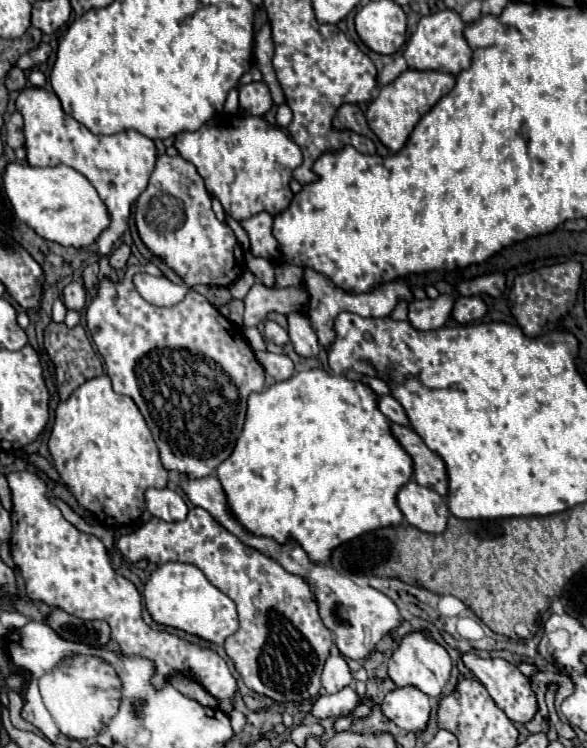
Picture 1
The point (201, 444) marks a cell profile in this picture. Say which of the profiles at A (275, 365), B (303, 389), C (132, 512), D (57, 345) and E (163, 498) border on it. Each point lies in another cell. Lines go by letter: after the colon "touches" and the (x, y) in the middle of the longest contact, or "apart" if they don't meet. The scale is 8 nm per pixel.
A: touches (260, 364)
B: touches (242, 427)
C: touches (138, 410)
D: touches (92, 343)
E: apart

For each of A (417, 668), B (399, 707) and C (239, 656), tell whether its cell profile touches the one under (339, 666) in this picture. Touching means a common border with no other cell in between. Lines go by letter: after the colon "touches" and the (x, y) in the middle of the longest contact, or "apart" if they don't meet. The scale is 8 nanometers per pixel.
A: apart
B: apart
C: touches (322, 671)

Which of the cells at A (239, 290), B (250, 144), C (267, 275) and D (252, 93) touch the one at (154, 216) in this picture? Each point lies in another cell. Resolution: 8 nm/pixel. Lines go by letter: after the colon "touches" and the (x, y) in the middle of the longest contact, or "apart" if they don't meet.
A: touches (237, 278)
B: touches (198, 173)
C: touches (245, 261)
D: apart

